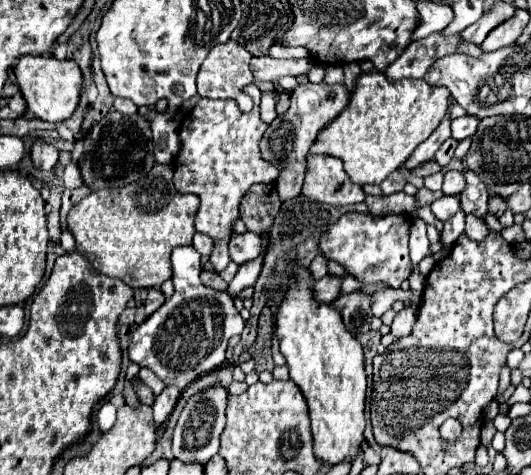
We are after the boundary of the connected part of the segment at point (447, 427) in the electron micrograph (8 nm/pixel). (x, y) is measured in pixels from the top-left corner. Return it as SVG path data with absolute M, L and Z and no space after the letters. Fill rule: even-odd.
M446 420L442 424L442 434L446 440L456 440L460 436L460 424L458 420Z

